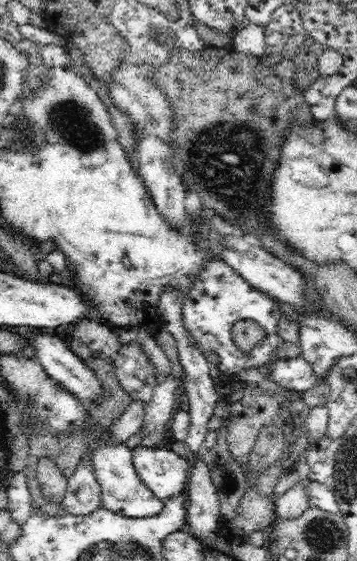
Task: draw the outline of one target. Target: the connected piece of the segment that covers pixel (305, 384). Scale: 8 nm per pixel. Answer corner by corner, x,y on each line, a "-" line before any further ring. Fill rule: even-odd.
302,355
275,361
269,367
269,377
281,387
298,392
311,389
319,380
313,372
313,366

